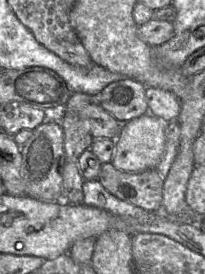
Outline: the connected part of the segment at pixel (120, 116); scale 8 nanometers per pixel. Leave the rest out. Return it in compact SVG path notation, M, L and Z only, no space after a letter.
M124 78L108 84L97 96L97 102L123 124L149 112L145 91L142 83Z

